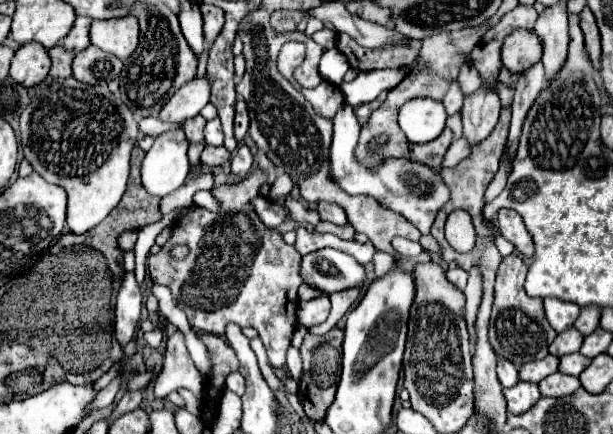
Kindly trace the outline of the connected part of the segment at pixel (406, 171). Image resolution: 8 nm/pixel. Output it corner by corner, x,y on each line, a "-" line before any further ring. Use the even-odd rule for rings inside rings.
344,102
338,114
334,116
334,138
330,148
330,172
338,180
340,188
352,196
354,194
372,196
382,208
402,214
422,234
428,234
438,210
450,200
450,190
446,182
442,182
440,170
422,166
408,158
400,158
400,160
390,158
390,160
382,160
376,168
366,168
354,156
354,150
358,146
358,136
360,136
360,124
354,116
354,108

